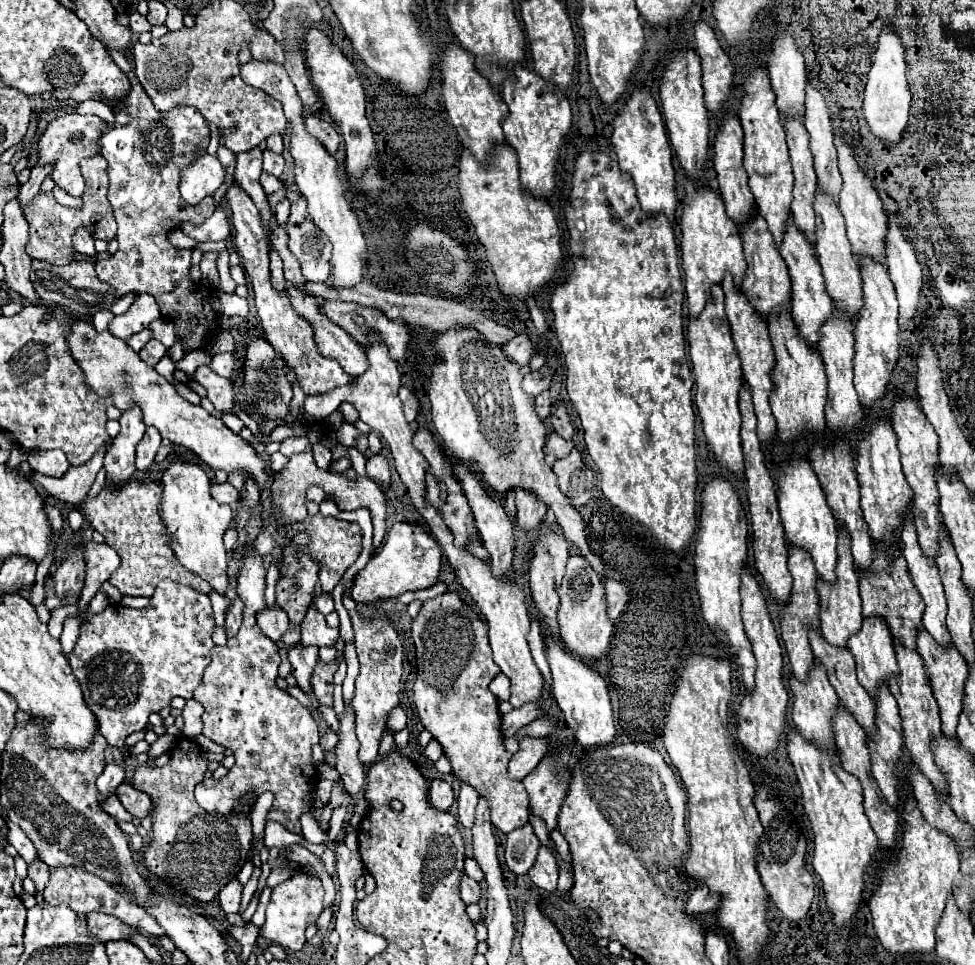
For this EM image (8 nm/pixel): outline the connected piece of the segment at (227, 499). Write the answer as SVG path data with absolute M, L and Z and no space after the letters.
M225 482L225 484L213 484L211 486L211 496L219 504L231 504L231 506L239 504L239 492L229 482Z

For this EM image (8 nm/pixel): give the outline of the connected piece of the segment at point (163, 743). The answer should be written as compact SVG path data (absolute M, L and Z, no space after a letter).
M163 734L163 736L159 736L159 740L157 740L155 744L151 744L149 758L157 758L157 756L161 756L163 752L169 752L173 742L175 742L175 736L169 736L169 734Z

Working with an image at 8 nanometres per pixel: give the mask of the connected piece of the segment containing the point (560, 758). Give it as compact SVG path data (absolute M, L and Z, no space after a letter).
M561 748L559 754L553 752L545 756L539 766L523 778L523 786L529 794L529 810L545 822L550 833L557 826L557 814L569 784L567 762L569 752L567 748Z

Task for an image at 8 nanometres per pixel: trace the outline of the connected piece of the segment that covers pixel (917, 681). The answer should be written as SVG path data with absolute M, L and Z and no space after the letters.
M895 646L897 652L897 662L901 668L901 674L895 676L889 684L891 694L895 696L897 704L899 704L899 714L903 718L903 732L905 732L905 746L911 752L913 764L921 770L921 774L933 784L933 788L937 790L937 794L941 796L941 800L947 798L947 778L941 772L941 768L935 764L933 760L933 750L931 744L935 742L935 738L939 738L941 734L941 720L939 720L939 708L937 702L931 694L931 686L927 682L927 676L923 674L923 660L919 658L917 652L913 650L903 650L903 646Z

